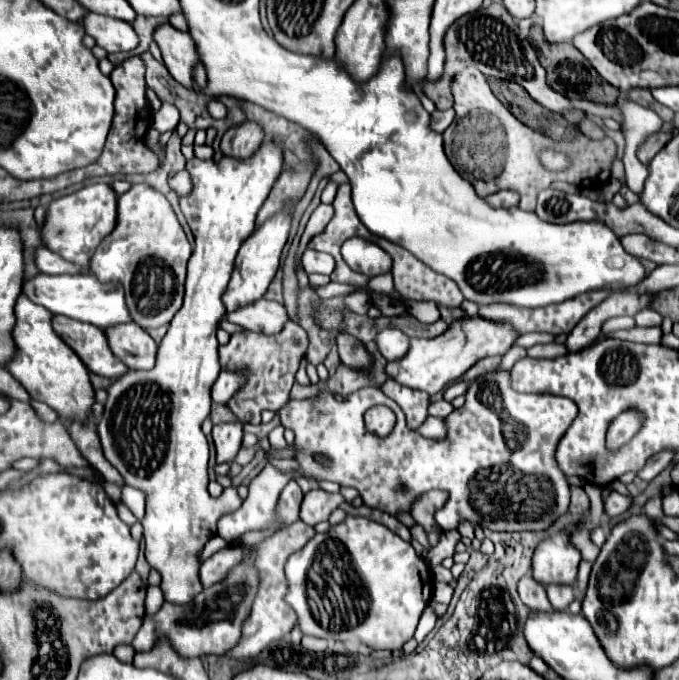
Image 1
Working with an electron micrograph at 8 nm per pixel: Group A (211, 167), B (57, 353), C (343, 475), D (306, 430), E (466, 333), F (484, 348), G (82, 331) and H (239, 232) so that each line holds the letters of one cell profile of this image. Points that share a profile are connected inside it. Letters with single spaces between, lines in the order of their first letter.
A H
B
C D
E F
G

